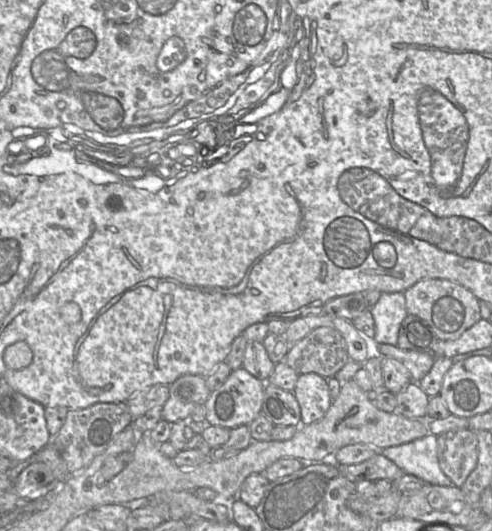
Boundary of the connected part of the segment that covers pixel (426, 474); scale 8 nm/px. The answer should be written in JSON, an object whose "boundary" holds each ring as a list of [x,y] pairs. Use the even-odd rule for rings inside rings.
{"boundary":[[[429,434],[409,443],[387,447],[380,452],[405,474],[414,475],[430,485],[452,486],[452,481],[439,466],[437,438]]]}

